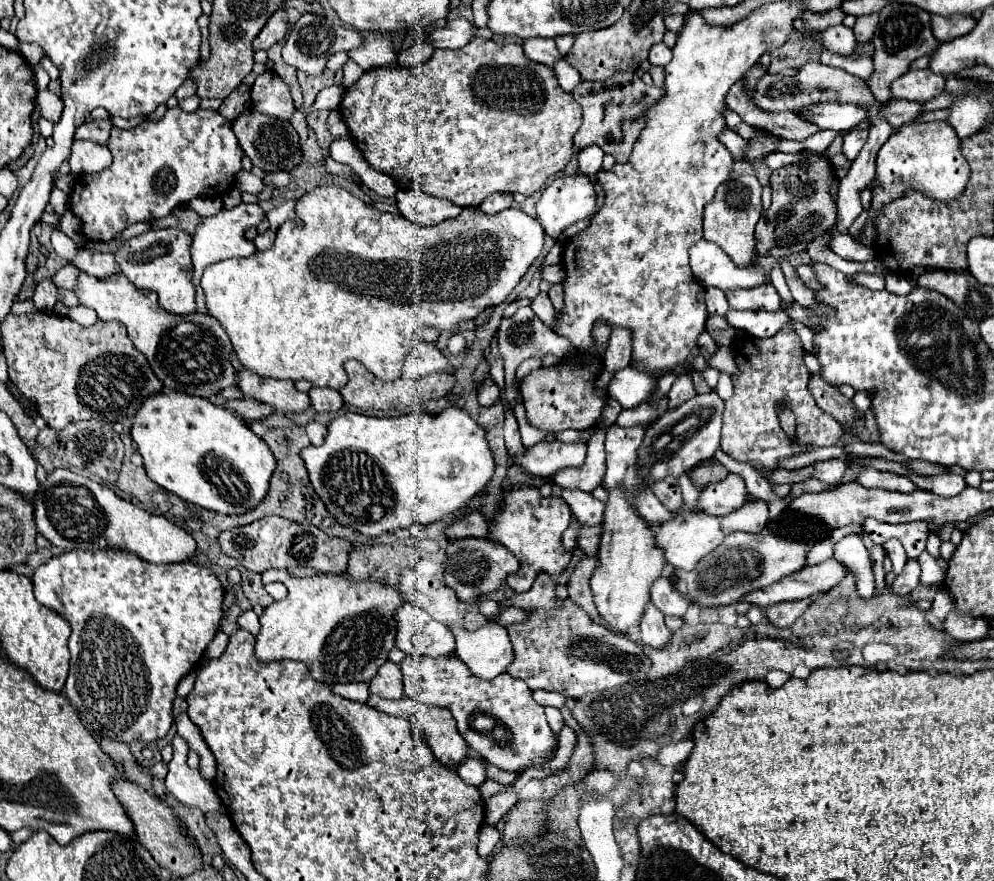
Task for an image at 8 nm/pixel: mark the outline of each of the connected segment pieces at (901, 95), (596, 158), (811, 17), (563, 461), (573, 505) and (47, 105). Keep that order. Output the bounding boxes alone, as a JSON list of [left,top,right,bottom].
[[889,70,945,104],[577,146,605,178],[793,8,845,32],[513,442,587,480],[561,490,603,528],[35,90,63,124]]

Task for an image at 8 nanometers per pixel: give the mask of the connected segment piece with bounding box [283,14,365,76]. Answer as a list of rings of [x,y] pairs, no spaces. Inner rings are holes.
[[[303,14],[293,26],[291,26],[291,34],[283,46],[283,60],[285,64],[293,66],[295,70],[305,72],[307,76],[321,76],[321,72],[325,70],[325,64],[329,60],[329,56],[333,56],[339,50],[355,50],[365,42],[365,38],[361,36],[361,32],[351,30],[351,28],[343,28],[343,26],[335,26],[329,18],[325,16],[315,16],[315,14]]]

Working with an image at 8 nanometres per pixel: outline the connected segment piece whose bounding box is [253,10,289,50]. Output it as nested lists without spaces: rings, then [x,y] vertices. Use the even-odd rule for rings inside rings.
[[[279,10],[275,12],[265,28],[257,34],[257,38],[253,40],[253,50],[269,50],[273,44],[281,42],[287,34],[287,28],[289,28],[289,20],[287,20],[287,12],[285,10]]]

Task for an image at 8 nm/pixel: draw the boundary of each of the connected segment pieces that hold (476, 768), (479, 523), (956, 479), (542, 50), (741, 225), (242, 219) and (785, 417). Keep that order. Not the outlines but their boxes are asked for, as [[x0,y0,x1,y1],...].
[[457,756,487,786],[447,512,489,538],[909,472,967,498],[523,38,563,68],[703,176,761,268],[193,202,265,312],[781,410,795,438]]

